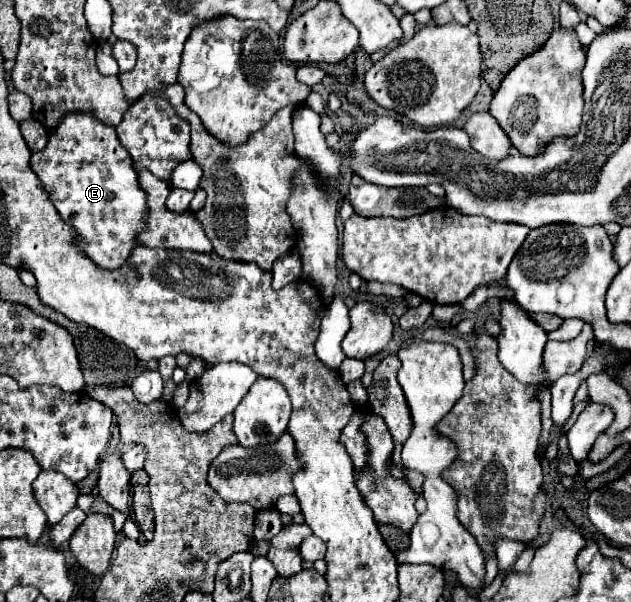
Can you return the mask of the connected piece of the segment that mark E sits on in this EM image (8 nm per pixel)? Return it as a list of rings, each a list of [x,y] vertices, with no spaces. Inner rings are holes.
[[[73,110],[69,114],[63,114],[59,124],[55,128],[47,128],[47,132],[47,146],[39,152],[33,152],[31,156],[33,172],[39,176],[43,188],[49,192],[53,206],[57,208],[63,222],[73,228],[73,242],[77,244],[77,248],[103,270],[121,268],[139,246],[137,238],[141,232],[147,230],[149,216],[147,194],[139,184],[133,158],[129,158],[129,152],[121,146],[115,126],[101,122],[93,112]]]

